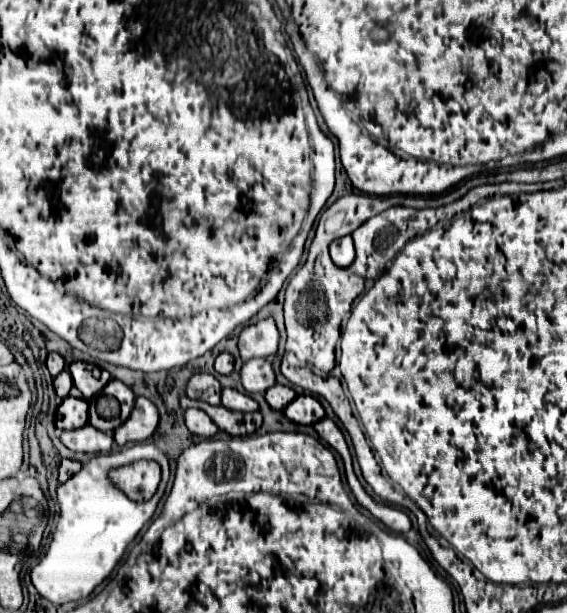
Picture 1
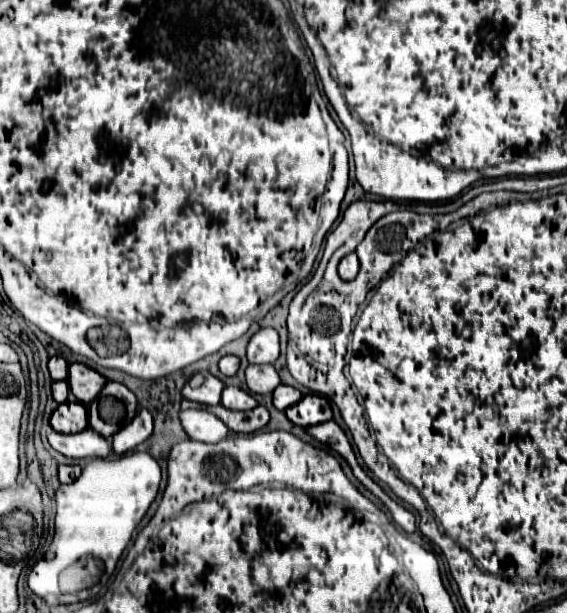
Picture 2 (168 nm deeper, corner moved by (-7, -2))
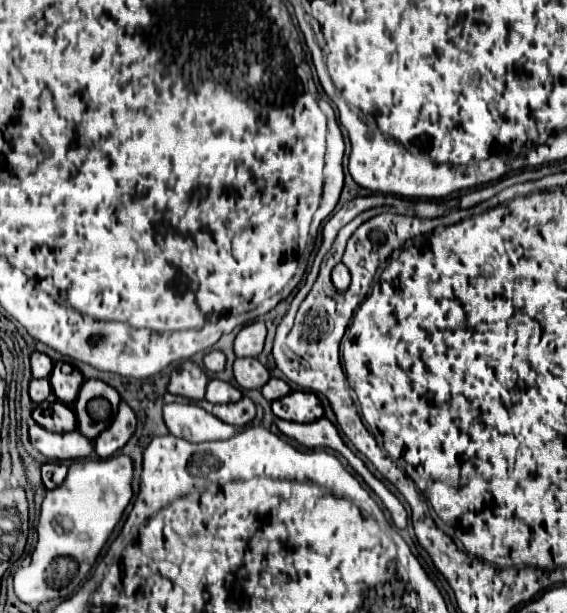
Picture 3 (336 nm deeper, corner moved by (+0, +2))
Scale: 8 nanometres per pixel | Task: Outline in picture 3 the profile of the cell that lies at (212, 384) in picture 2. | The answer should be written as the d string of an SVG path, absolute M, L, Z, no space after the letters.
M183 362L179 366L179 370L175 370L171 374L167 390L171 394L185 396L189 400L203 400L205 390L207 390L207 382L209 382L209 378L207 378L205 370L199 364Z

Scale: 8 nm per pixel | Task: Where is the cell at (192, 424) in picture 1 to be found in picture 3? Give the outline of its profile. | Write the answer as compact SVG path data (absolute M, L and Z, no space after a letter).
M165 404L163 420L173 436L179 436L187 442L227 440L237 432L235 426L221 422L193 404Z

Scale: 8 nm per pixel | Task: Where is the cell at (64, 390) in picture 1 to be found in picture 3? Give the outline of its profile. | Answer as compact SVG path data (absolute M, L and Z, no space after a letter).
M47 378L45 380L31 380L29 394L31 394L33 402L37 402L37 404L43 402L51 394L51 382Z

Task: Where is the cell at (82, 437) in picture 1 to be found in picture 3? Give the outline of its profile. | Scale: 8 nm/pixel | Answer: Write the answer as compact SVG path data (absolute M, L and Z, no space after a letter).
M31 422L29 440L41 454L55 460L77 460L77 458L89 458L93 454L93 442L87 442L87 438L79 434L79 430L57 434L45 430L37 422Z

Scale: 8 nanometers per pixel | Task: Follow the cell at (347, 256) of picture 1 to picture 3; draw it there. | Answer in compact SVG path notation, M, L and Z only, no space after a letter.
M339 262L337 266L335 266L335 270L333 270L333 284L335 284L335 288L337 290L347 290L349 288L349 270L347 270L347 266L343 266L343 262Z

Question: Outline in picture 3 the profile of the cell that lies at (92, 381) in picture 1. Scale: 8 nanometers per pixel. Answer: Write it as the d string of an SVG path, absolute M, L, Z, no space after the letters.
M57 362L51 376L49 376L49 382L51 382L51 388L53 388L53 394L65 402L67 406L71 406L79 394L79 386L83 384L83 374L67 364L67 362Z

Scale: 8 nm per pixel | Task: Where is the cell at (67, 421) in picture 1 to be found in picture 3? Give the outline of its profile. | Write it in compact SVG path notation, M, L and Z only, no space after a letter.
M41 402L33 410L33 418L37 424L47 428L49 432L71 432L71 430L75 430L75 414L63 402Z

